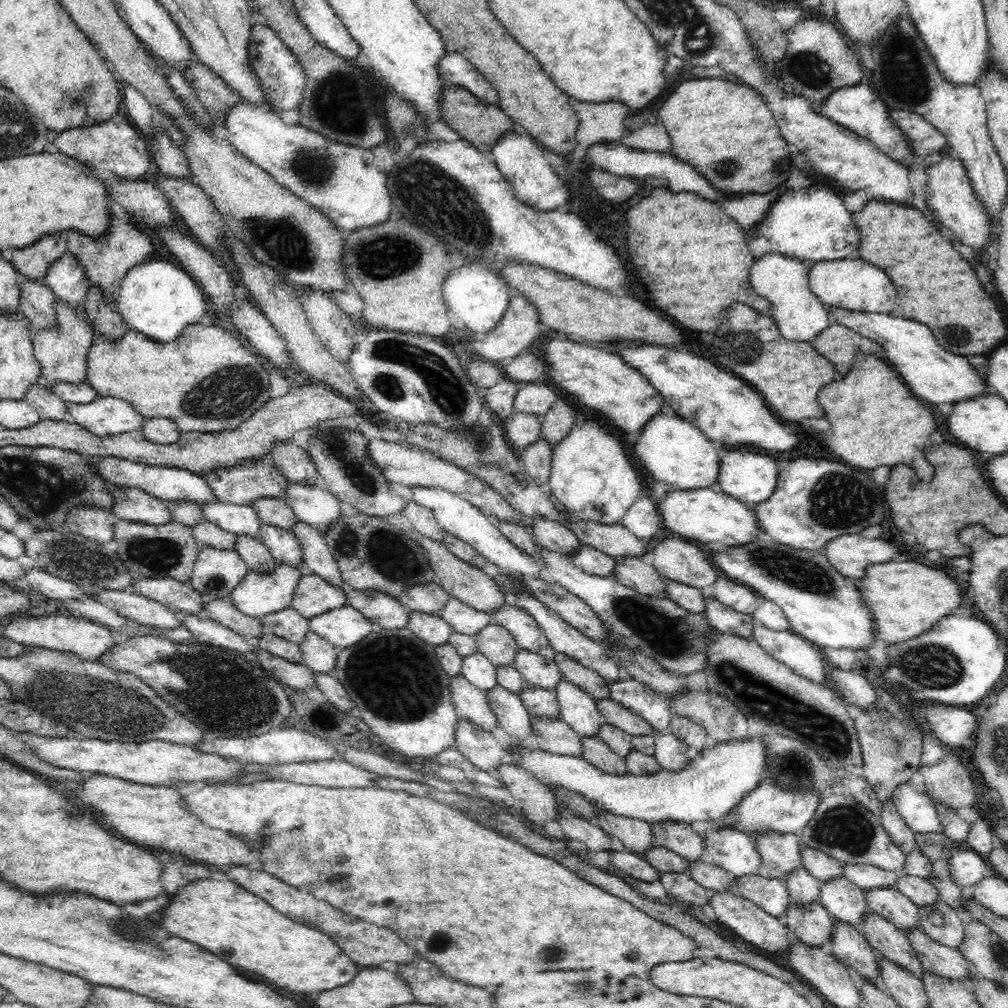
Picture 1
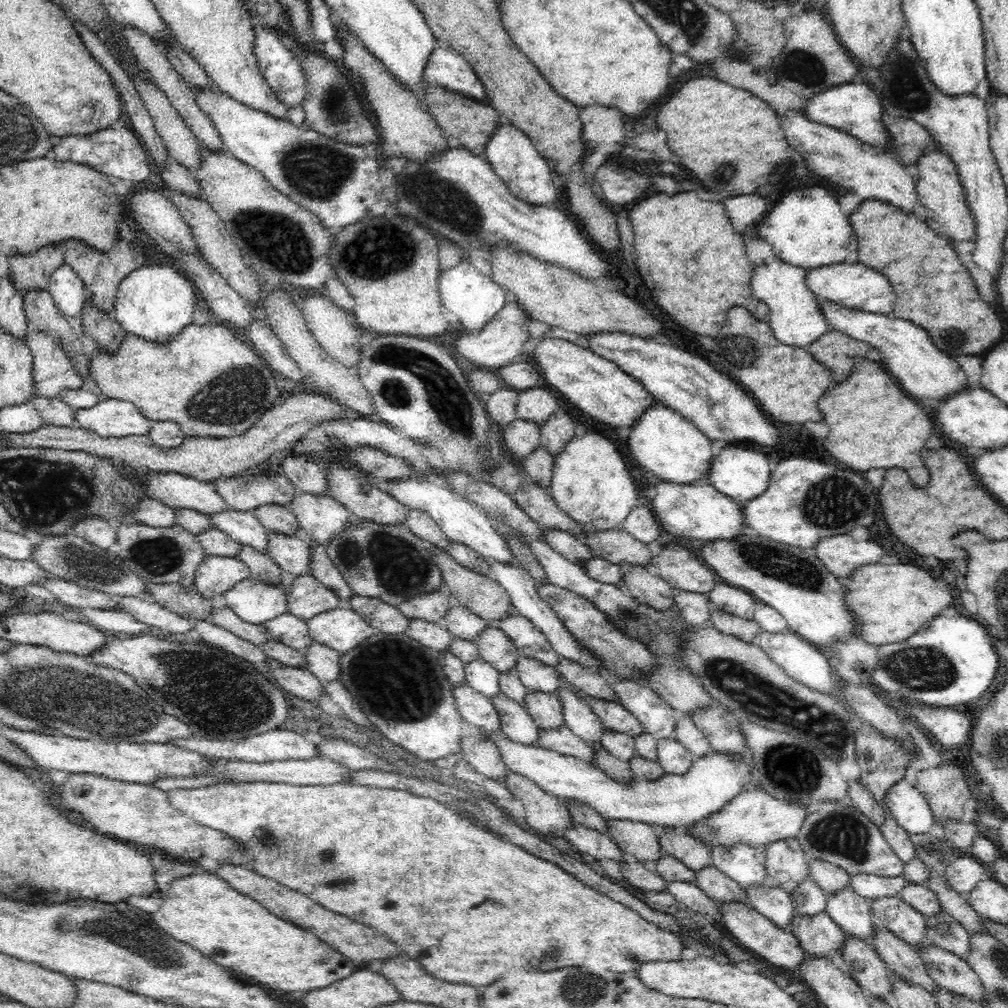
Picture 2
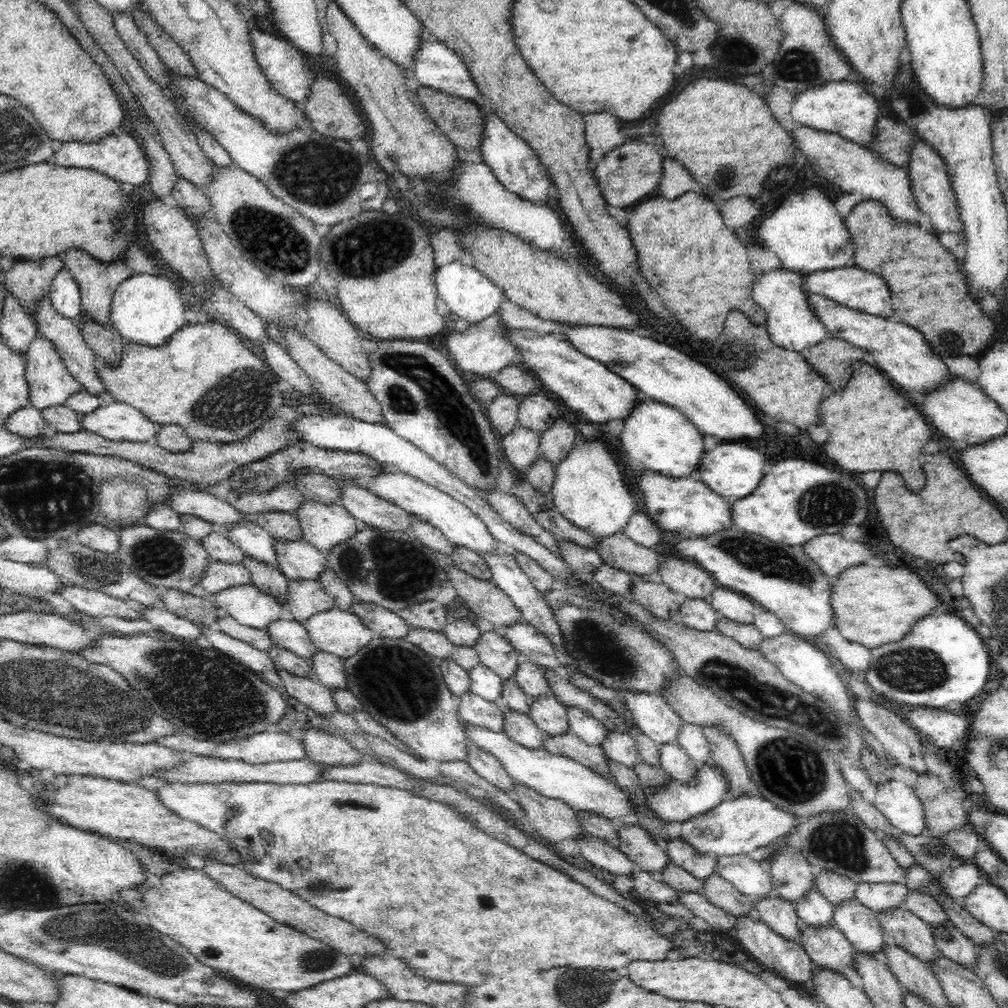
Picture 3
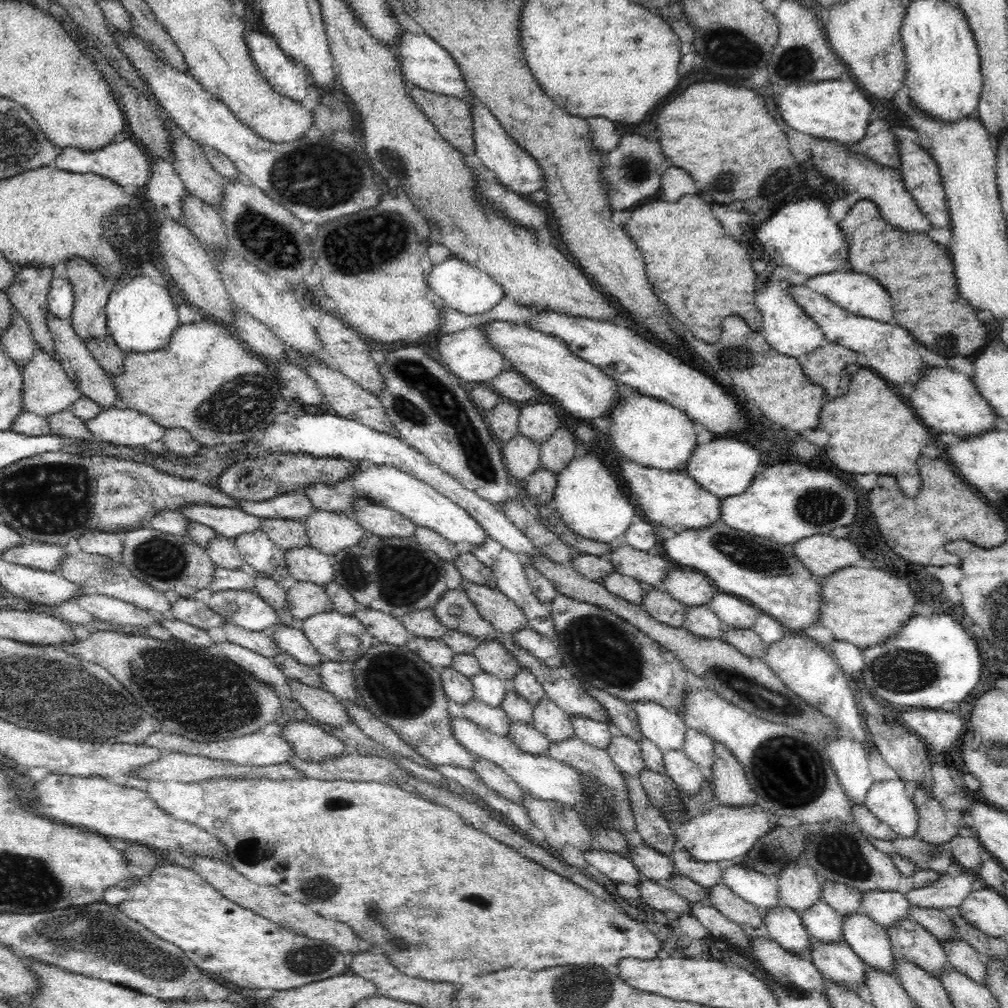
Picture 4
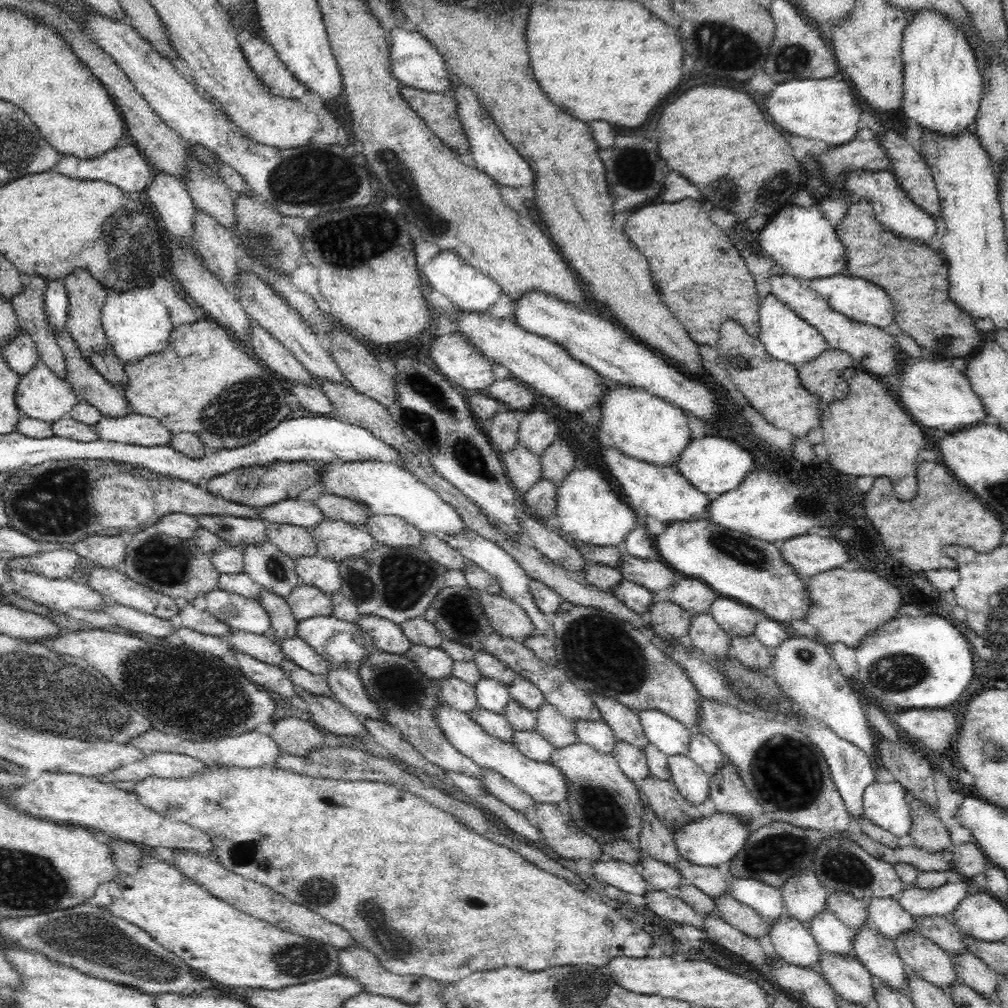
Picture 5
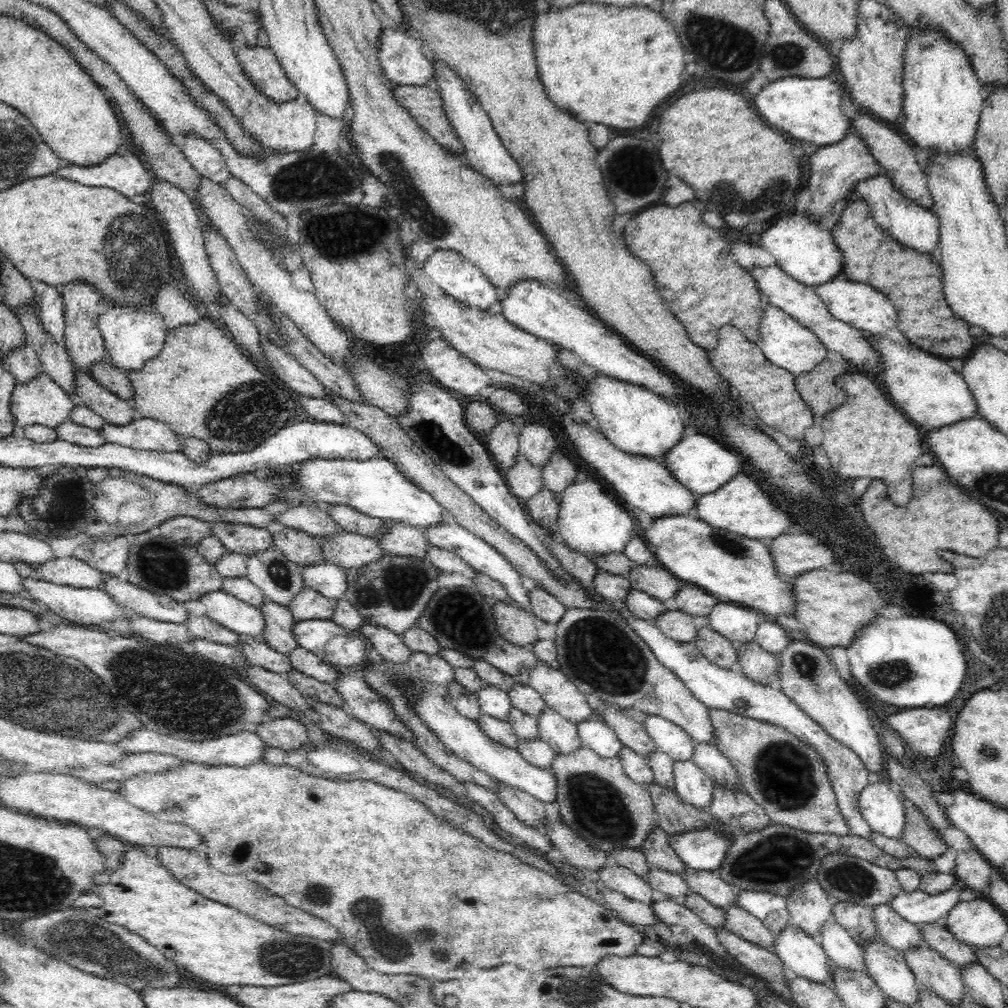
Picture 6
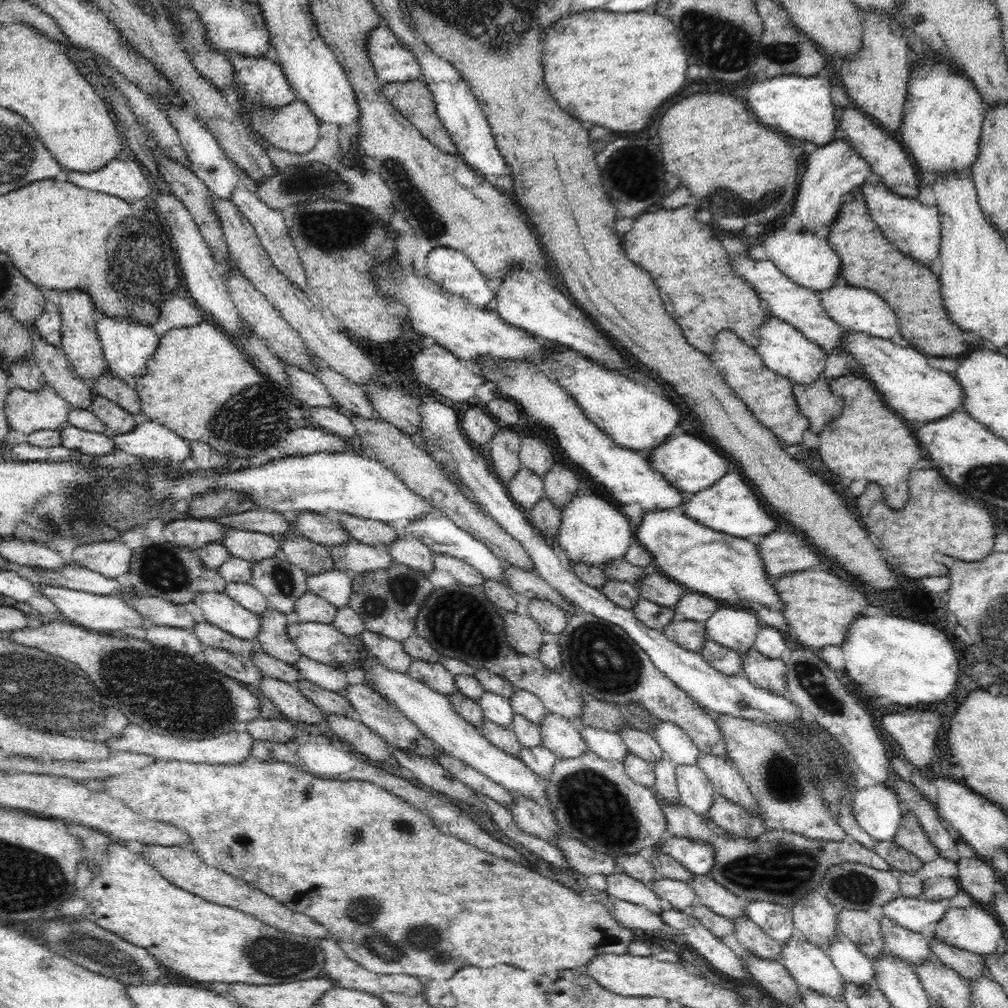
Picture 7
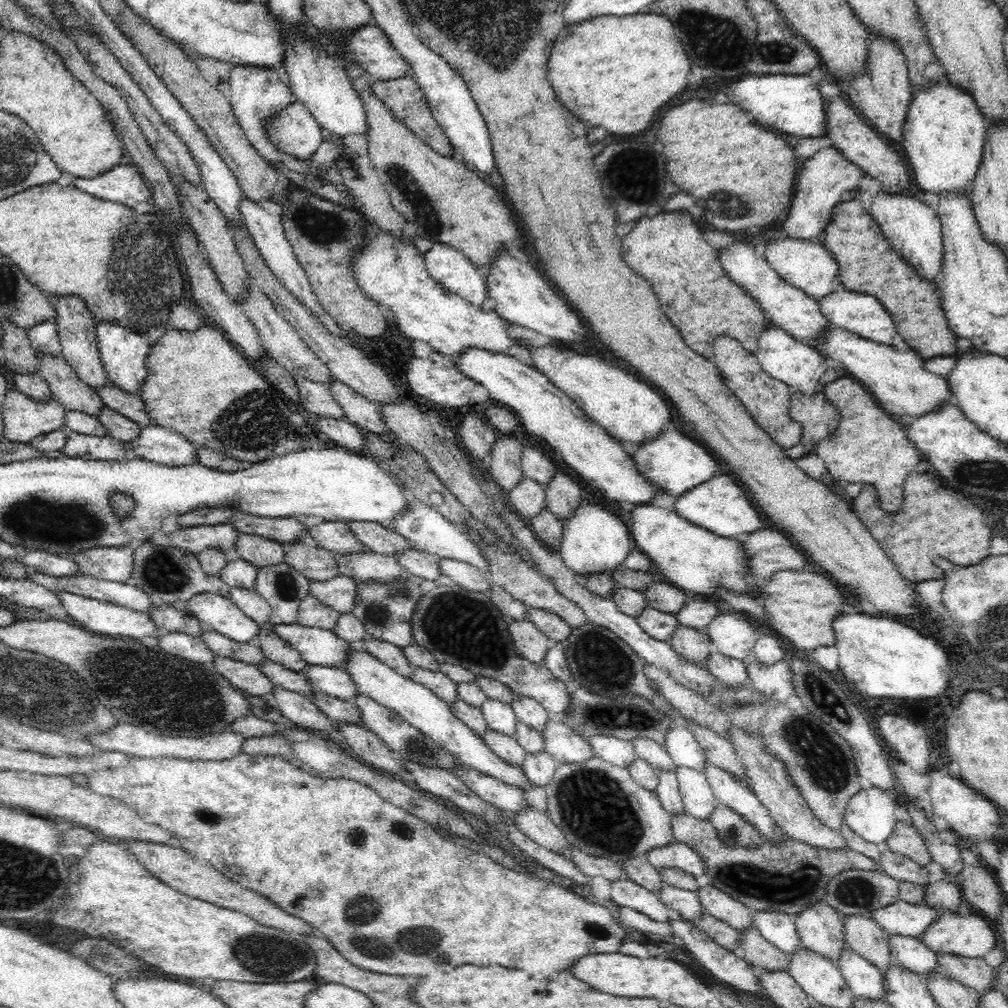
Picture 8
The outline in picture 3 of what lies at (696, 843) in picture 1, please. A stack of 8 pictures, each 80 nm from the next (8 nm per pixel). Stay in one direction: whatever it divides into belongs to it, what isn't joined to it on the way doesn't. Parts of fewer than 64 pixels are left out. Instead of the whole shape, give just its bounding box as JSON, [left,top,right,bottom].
[663,837,716,880]

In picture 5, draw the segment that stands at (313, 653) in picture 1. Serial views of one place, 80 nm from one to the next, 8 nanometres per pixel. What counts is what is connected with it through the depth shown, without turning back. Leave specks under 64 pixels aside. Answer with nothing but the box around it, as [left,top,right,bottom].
[326,667,386,722]

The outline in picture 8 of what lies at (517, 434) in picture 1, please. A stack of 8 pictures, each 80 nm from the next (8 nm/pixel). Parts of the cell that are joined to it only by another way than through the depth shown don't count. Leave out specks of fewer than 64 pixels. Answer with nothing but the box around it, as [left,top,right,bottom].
[507,476,546,522]

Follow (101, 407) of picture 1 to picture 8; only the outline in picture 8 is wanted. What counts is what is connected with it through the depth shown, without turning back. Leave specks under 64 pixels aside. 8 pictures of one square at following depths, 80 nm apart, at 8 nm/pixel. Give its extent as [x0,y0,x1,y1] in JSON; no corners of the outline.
[122,424,198,466]

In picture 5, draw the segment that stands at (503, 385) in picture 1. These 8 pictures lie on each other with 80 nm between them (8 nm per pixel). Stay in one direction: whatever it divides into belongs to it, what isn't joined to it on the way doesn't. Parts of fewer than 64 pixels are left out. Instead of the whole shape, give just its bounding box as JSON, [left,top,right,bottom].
[480,408,525,455]

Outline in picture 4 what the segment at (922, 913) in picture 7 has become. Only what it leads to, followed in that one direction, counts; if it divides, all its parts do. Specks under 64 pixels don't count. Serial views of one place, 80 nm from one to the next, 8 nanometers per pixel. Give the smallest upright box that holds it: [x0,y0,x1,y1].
[905,870,975,908]

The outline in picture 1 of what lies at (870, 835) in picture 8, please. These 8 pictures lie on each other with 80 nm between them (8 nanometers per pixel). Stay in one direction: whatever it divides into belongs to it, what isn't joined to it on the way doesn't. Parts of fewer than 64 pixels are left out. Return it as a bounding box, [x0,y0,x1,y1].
[892,782,943,833]

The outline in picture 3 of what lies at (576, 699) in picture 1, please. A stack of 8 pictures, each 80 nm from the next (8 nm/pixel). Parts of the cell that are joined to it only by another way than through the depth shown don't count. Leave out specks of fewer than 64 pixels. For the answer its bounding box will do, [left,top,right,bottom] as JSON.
[566,706,609,746]

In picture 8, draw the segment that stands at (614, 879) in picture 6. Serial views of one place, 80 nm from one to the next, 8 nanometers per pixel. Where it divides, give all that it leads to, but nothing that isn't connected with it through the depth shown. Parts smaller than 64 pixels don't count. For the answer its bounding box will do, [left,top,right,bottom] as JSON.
[611,878,681,922]

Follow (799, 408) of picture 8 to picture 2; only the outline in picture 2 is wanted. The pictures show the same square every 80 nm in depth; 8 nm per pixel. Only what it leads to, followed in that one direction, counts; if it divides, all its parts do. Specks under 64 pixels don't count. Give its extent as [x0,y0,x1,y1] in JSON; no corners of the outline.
[805,330,881,383]

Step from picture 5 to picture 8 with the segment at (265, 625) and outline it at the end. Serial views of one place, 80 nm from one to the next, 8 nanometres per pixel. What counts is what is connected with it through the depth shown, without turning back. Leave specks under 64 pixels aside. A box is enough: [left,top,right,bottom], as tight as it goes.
[186,594,260,642]

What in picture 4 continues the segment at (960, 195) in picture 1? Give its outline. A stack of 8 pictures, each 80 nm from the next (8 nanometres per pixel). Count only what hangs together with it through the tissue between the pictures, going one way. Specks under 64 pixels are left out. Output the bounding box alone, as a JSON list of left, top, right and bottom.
[897,139,952,228]

